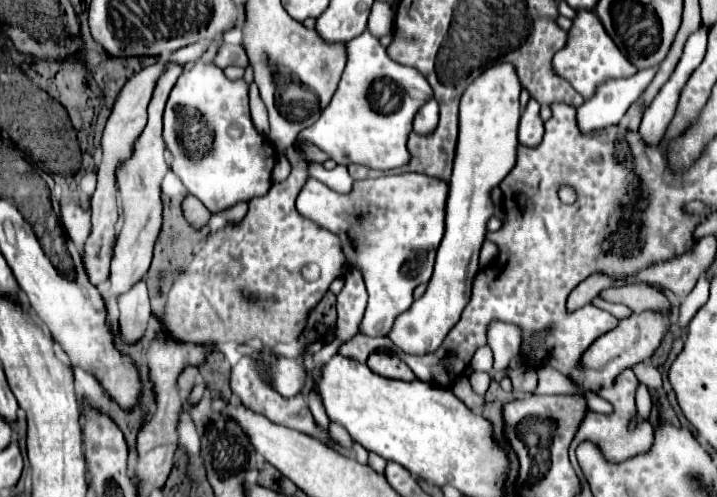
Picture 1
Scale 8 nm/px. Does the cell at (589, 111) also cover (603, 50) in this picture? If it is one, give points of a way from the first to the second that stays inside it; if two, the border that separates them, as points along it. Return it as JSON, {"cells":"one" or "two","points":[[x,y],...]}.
{"cells":"two","points":[[584,99],[592,98],[593,93],[604,82],[608,82],[609,79],[629,78],[638,71]]}

